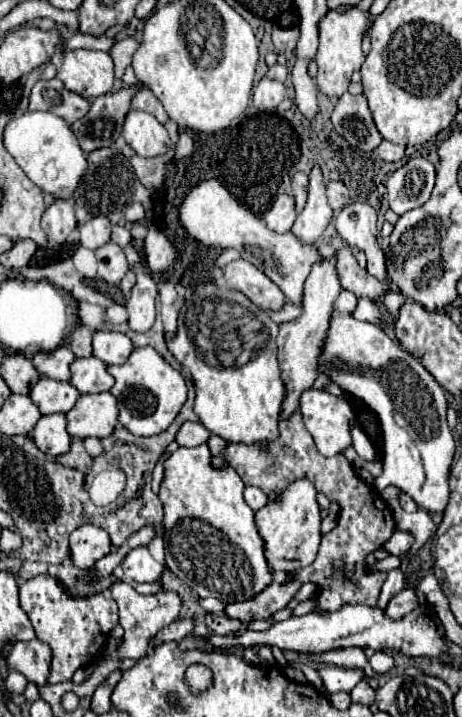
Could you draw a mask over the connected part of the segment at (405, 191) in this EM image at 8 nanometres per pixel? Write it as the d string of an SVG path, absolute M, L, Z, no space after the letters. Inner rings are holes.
M412 158L400 166L386 182L390 208L402 216L408 210L422 206L434 188L436 168L426 158Z

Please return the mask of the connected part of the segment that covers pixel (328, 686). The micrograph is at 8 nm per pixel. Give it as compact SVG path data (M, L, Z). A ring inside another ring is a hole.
M320 666L318 672L324 680L326 698L336 692L350 692L354 684L362 678L360 670L348 670L348 668L336 668L336 666Z

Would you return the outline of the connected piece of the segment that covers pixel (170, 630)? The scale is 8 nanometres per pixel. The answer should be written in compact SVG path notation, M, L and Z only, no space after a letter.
M176 620L176 622L172 622L172 626L168 626L168 628L164 628L164 630L160 630L158 634L156 634L156 642L152 642L150 646L156 646L158 642L162 642L160 640L160 636L164 636L164 640L166 642L180 642L184 636L188 636L190 634L190 630L192 630L192 622L190 620Z

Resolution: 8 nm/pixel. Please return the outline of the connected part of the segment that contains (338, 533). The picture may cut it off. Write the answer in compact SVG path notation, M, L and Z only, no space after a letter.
M294 412L290 418L280 422L280 438L270 444L268 450L248 444L226 444L224 446L226 462L240 474L246 486L258 486L270 500L280 500L280 494L296 480L310 480L318 492L324 492L330 502L338 502L340 516L336 526L322 538L320 550L312 566L298 572L296 578L304 582L314 582L318 586L316 610L328 614L340 610L344 604L364 604L376 606L378 594L386 580L386 572L370 570L366 556L382 548L396 530L392 508L380 498L380 494L366 484L346 460L344 454L324 458L310 432L306 430L300 412Z

